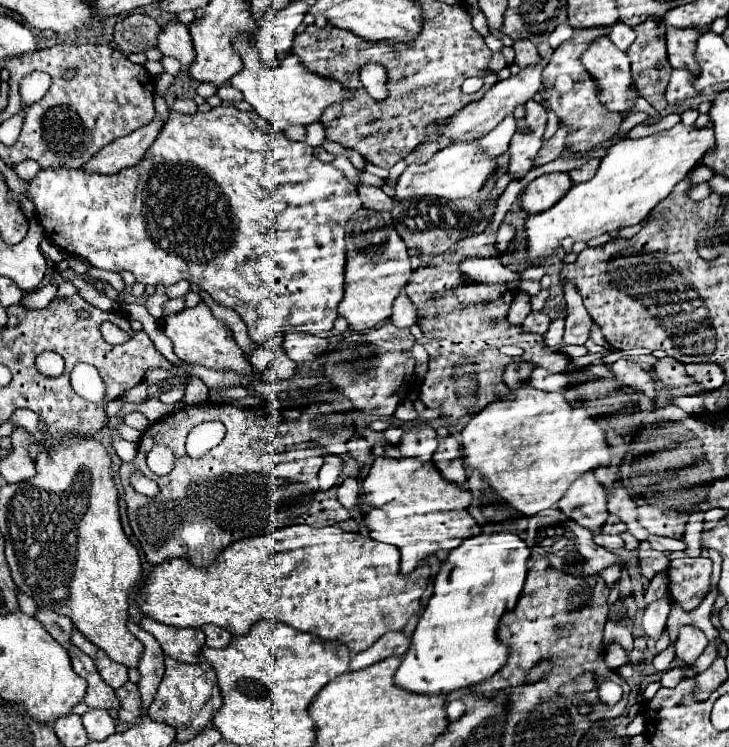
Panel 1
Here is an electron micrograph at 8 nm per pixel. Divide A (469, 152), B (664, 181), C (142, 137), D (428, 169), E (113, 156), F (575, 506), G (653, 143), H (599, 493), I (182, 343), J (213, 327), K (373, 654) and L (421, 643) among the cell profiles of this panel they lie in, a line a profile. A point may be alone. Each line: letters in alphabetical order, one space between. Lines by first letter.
A D
B G
C E
F H
I J
K
L

